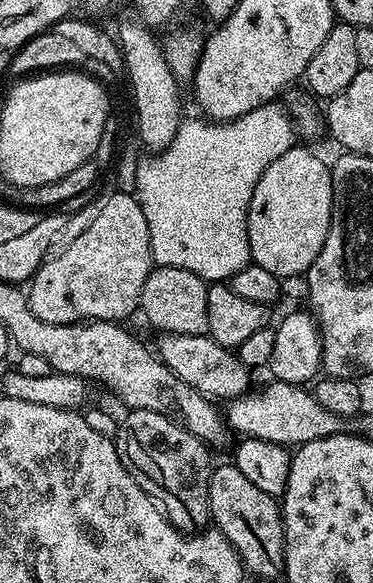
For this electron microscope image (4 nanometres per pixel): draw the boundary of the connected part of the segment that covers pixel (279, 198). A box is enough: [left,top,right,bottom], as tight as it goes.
[248,145,332,277]

